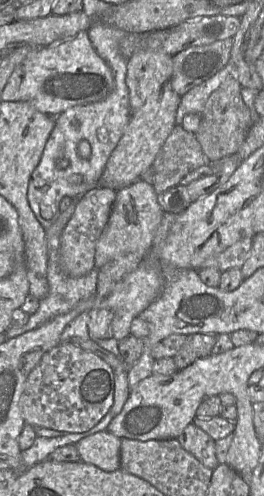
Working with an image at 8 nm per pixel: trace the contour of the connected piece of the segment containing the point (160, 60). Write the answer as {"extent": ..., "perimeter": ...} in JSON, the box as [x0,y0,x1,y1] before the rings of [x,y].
{"extent":[99,49,179,190],"perimeter":[[[148,49],[136,50],[127,62],[126,84],[129,90],[130,120],[122,137],[112,151],[99,187],[119,190],[127,187],[151,168],[162,145],[173,130],[179,96],[172,88],[172,56]]]}

